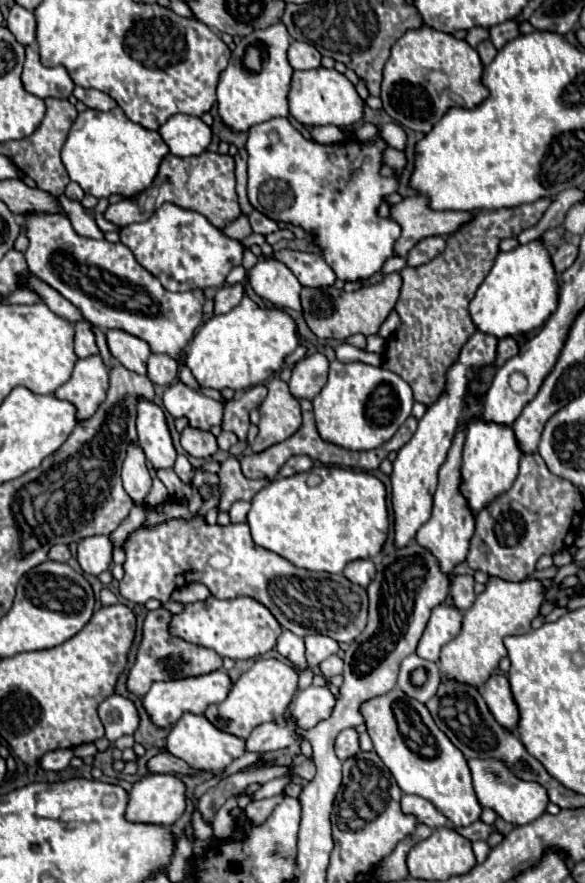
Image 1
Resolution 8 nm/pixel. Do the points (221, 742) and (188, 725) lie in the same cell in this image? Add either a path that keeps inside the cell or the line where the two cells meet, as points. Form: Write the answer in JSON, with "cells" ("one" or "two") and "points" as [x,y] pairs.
{"cells":"one","points":[[200,746]]}

